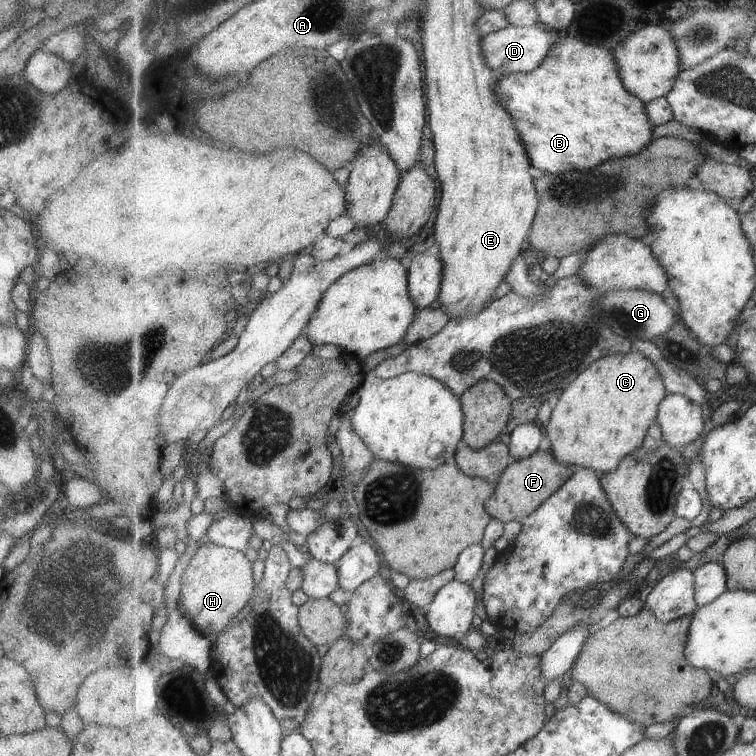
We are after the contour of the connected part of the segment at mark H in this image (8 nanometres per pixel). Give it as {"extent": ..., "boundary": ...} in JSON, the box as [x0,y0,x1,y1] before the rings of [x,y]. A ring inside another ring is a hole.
{"extent":[181,542,255,638],"boundary":[[[213,542],[199,548],[183,574],[181,597],[187,612],[199,626],[199,630],[212,638],[234,620],[243,608],[252,602],[255,589],[253,563],[243,551],[231,549]]]}

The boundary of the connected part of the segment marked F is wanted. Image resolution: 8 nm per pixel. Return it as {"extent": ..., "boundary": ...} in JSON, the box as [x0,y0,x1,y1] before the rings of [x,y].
{"extent":[486,450,579,524],"boundary":[[[537,450],[524,460],[513,460],[509,468],[498,481],[495,495],[486,504],[486,510],[492,519],[502,522],[518,521],[523,524],[525,518],[538,510],[553,494],[556,494],[575,474],[579,468],[560,462],[553,450]]]}

